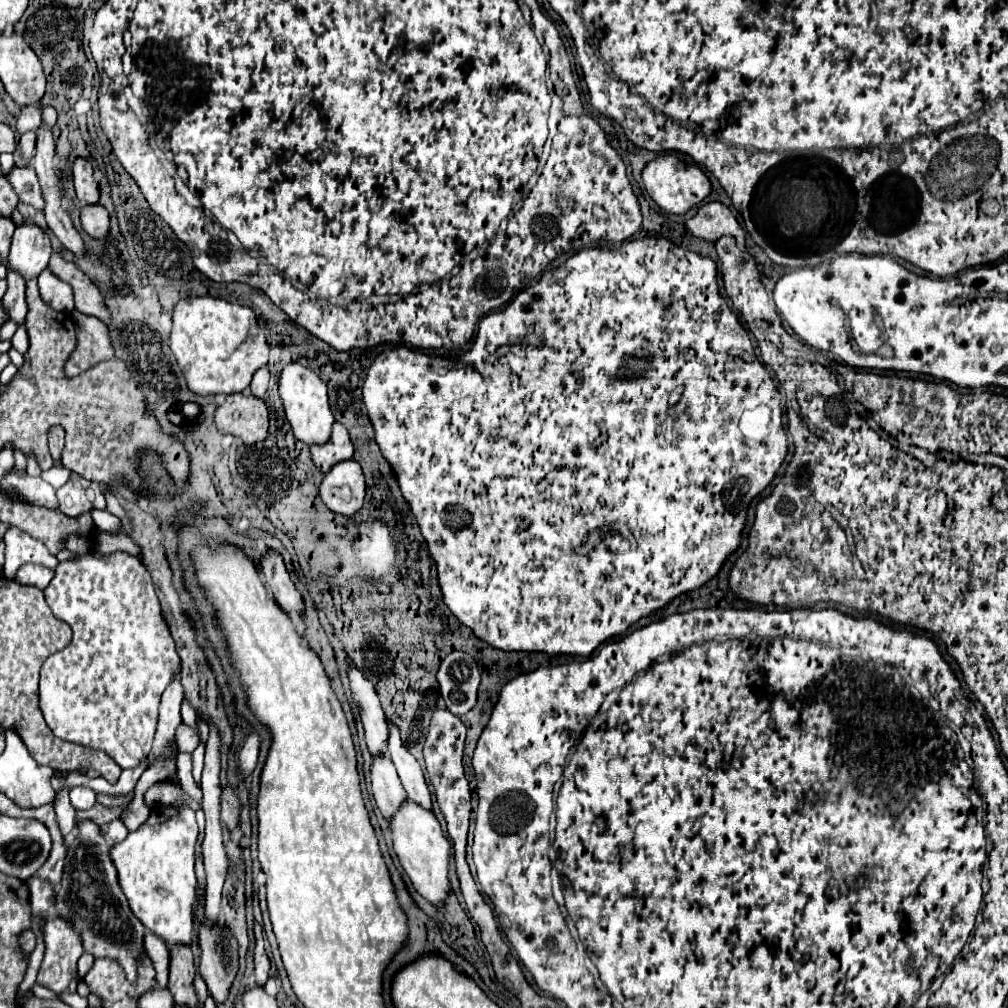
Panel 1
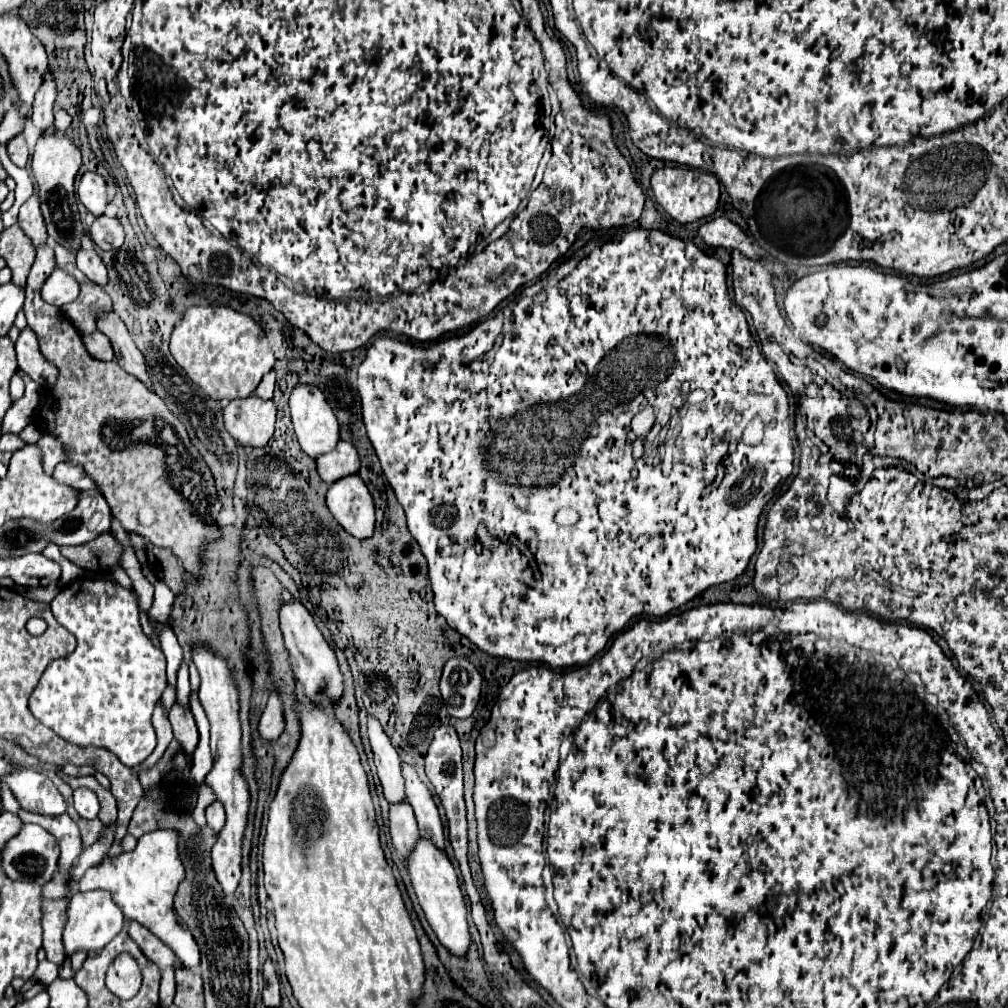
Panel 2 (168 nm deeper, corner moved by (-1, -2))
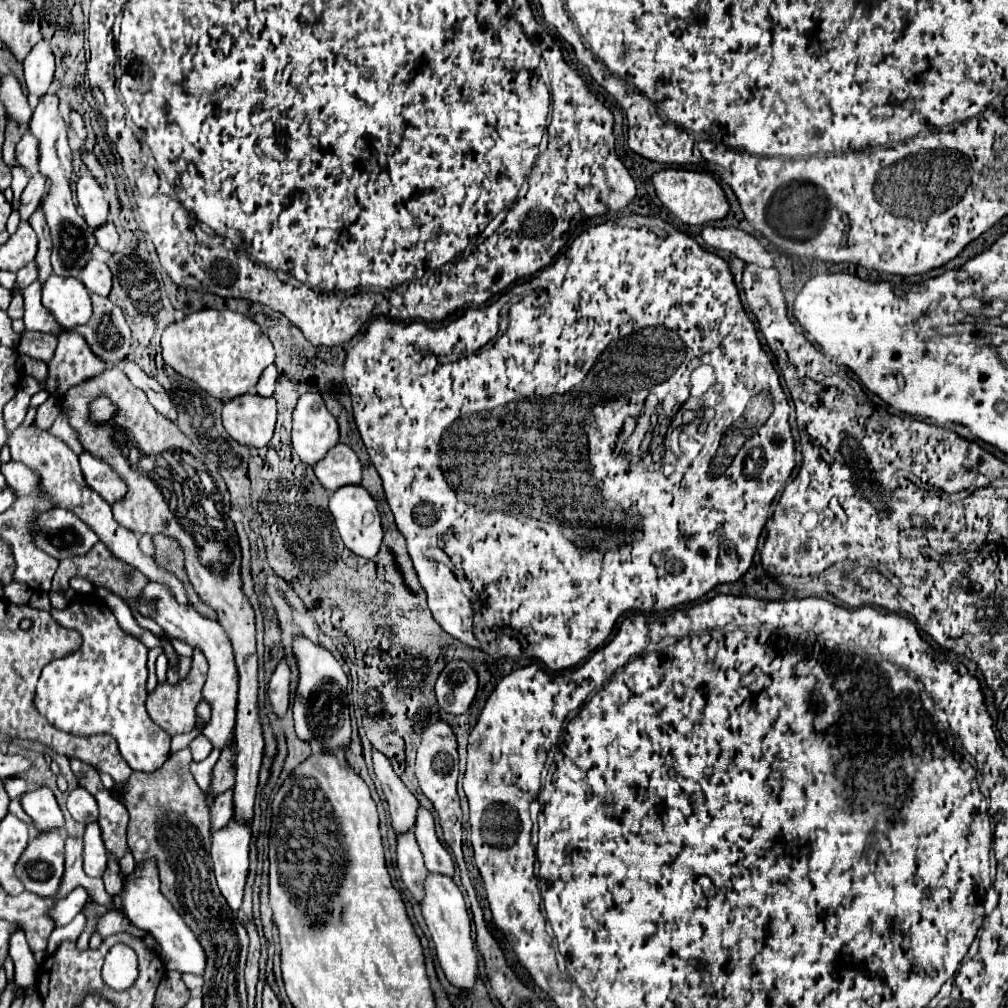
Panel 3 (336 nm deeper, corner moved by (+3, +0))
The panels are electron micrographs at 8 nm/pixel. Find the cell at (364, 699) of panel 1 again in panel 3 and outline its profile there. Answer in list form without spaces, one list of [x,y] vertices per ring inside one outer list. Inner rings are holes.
[[[374,750],[374,772],[386,796],[394,830],[396,832],[410,830],[416,820],[416,810],[418,810],[416,796],[404,786],[404,782],[394,772],[390,758],[382,754],[380,750]]]

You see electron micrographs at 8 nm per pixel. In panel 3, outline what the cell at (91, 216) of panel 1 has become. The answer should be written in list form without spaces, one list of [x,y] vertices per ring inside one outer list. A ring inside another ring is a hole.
[[[106,222],[102,228],[96,228],[94,230],[94,236],[96,236],[96,242],[102,250],[108,250],[108,252],[116,252],[116,246],[118,246],[118,232],[114,228],[114,224]]]

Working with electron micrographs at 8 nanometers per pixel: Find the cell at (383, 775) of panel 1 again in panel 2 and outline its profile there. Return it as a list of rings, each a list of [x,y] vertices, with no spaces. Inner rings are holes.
[[[402,802],[402,806],[390,806],[390,836],[394,848],[404,856],[404,860],[408,860],[420,838],[416,818],[408,802]]]

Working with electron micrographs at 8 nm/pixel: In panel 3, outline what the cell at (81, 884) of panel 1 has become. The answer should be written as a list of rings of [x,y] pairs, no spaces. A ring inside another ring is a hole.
[[[115,944],[106,954],[106,962],[102,966],[102,980],[112,990],[124,990],[134,984],[138,978],[138,962],[136,953],[124,944]]]

